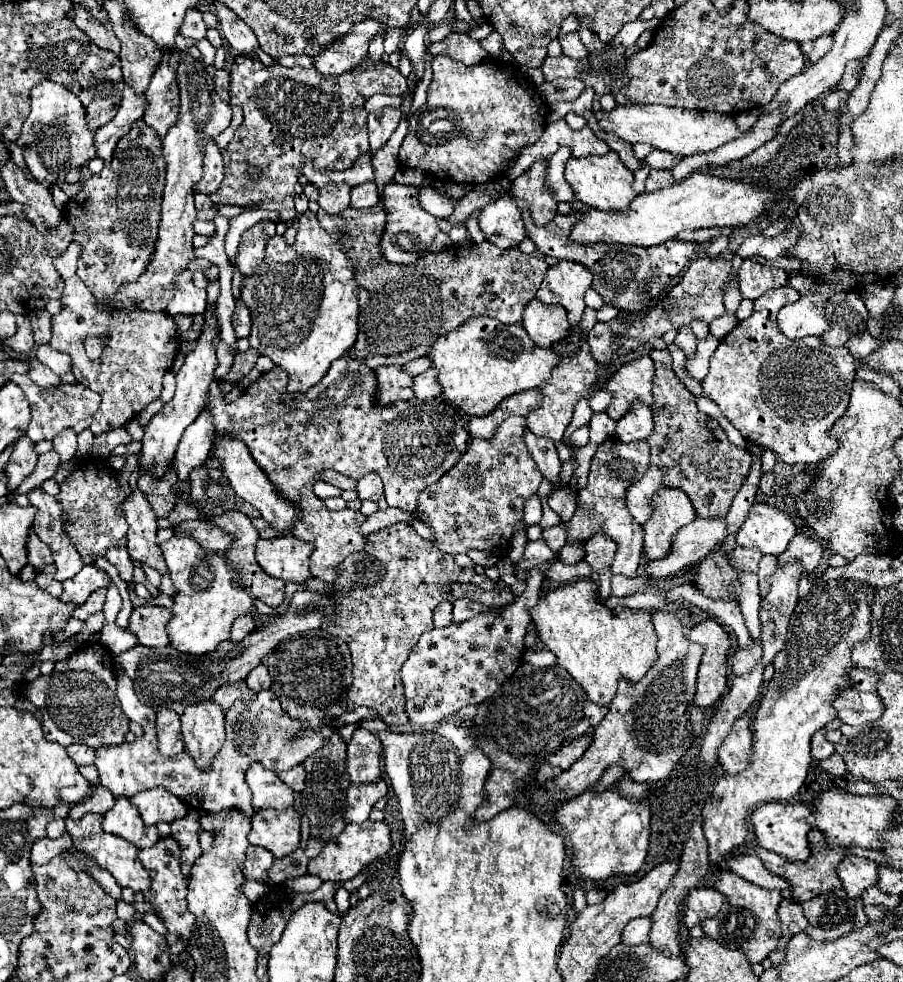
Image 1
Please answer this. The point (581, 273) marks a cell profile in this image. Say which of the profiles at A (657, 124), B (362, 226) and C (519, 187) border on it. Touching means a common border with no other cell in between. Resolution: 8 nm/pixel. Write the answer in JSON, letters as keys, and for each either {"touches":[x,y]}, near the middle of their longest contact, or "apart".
{"A":"apart","B":{"touches":[541,282]},"C":"apart"}

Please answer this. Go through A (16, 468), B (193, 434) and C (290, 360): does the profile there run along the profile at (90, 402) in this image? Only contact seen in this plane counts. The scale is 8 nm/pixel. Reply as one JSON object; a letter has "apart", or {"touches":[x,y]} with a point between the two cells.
{"A":{"touches":[29,438]},"B":"apart","C":"apart"}

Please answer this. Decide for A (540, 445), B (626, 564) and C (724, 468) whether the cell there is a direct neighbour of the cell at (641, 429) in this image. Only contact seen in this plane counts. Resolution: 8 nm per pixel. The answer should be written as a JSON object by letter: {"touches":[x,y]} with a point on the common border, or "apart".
{"A":"apart","B":{"touches":[628,442]},"C":{"touches":[652,420]}}

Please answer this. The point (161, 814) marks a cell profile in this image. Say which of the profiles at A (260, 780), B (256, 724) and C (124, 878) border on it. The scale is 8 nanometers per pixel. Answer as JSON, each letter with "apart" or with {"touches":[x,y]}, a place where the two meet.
{"A":"apart","B":{"touches":[166,790]},"C":"apart"}

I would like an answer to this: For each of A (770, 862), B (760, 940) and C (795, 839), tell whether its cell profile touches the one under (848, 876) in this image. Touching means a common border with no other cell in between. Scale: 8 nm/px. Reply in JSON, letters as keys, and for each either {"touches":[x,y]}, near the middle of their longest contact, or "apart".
{"A":{"touches":[836,873]},"B":"apart","C":"apart"}

